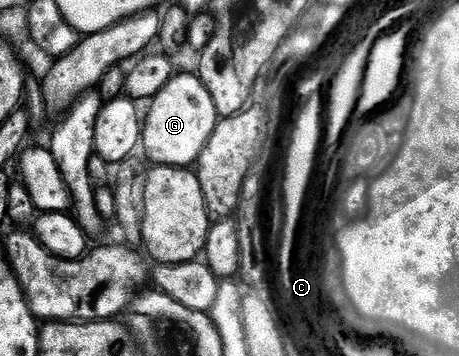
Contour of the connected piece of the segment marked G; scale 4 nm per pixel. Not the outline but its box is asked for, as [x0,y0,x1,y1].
[142,74,218,168]

